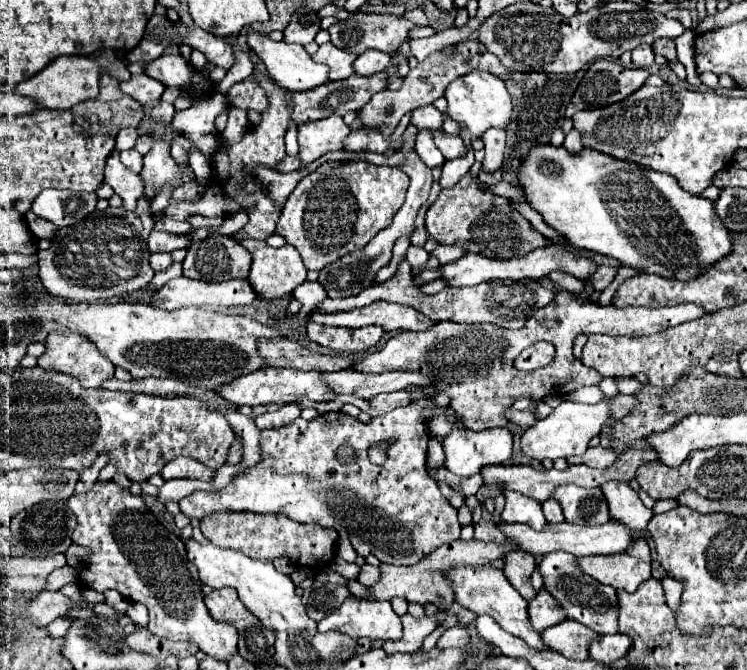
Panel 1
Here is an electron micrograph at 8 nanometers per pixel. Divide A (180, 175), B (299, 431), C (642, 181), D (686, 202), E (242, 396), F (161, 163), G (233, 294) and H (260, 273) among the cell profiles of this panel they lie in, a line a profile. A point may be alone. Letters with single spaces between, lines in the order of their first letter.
A F
B
C D
E
G
H

